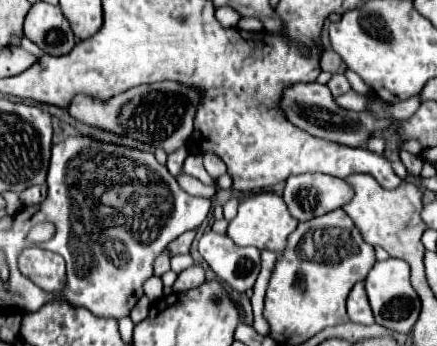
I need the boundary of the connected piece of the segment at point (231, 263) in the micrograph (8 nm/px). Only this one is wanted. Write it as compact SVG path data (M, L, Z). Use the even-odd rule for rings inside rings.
M207 231L199 239L197 251L215 271L215 275L233 291L243 293L253 287L261 269L259 249L239 247L227 235Z

